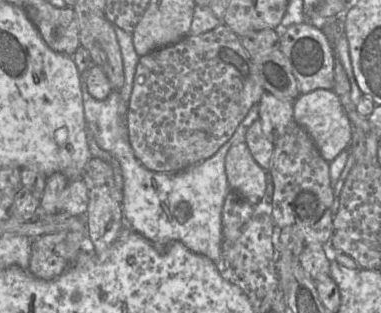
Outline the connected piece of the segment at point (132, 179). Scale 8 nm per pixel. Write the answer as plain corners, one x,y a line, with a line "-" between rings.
114,25
117,40
120,46
123,68
124,84
120,90
113,90
104,100
97,100
90,95
87,83
80,82
82,100
86,126
88,126
95,137
98,146
111,153
115,157
122,169
123,194
122,208
124,215
124,226
128,227
145,238
150,243
157,246
166,246
173,242
180,242
190,251
206,256
219,268
222,267
222,208
226,196
231,191
225,172
225,157
229,149
241,141
245,140
245,133
250,125
258,119
259,104
254,104
245,118
240,122
231,138
224,143
218,151
210,158
179,172
154,172
147,169
135,156
129,141
127,126
127,114
130,97
133,90
134,76
140,56
136,52
133,44
132,33
126,32

